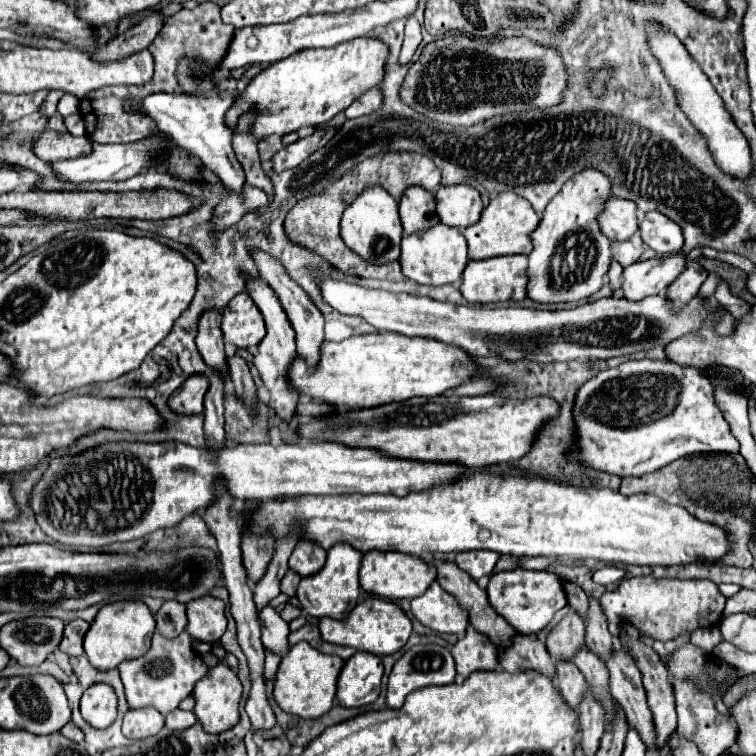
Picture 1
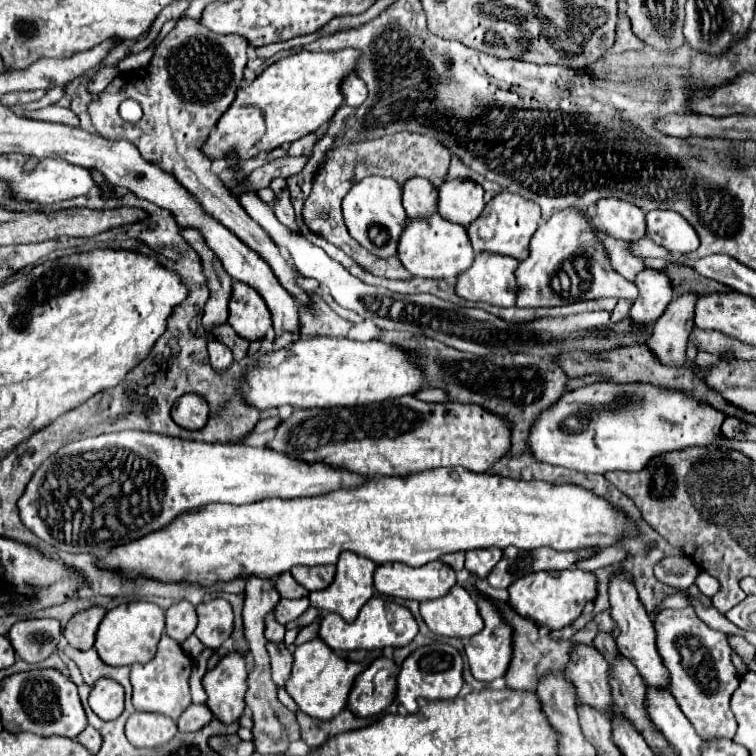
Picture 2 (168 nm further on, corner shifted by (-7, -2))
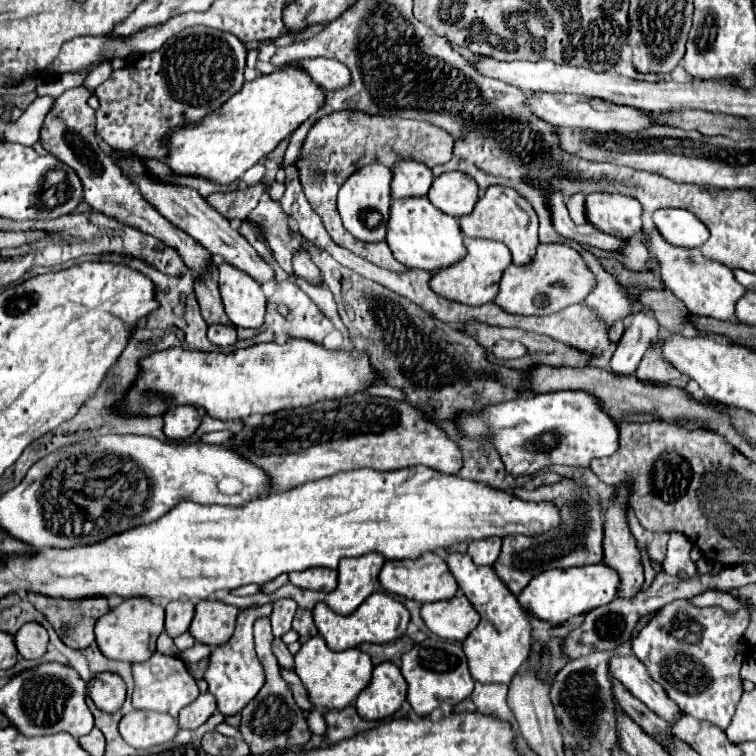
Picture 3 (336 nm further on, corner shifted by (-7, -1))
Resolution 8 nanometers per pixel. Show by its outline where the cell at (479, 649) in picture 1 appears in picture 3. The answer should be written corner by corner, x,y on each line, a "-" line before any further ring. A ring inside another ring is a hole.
448,553
444,555
444,561
450,573
454,573
458,587
464,591
468,601
476,607
476,611
482,617
478,627
462,643
462,649
470,663
472,677
480,683
508,685
530,655
532,647
530,615
520,607
516,595
512,595
512,591
504,587
504,581
496,575
492,565
478,567
472,561
472,557
468,557
468,553

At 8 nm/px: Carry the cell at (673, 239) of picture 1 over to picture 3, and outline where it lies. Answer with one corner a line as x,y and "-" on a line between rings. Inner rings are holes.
658,209
654,213
654,225
660,235
676,247
702,247
710,237
708,227
684,209

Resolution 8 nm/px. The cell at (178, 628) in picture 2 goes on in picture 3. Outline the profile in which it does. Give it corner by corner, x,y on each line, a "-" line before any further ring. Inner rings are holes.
170,601
166,605
166,633
170,637
178,637
188,631
194,617
192,601

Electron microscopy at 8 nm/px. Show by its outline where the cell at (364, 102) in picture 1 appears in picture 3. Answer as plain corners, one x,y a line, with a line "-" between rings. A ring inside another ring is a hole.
298,59
294,61
296,67
306,69
306,73
312,77
312,81
316,81
316,85
334,91
334,89
342,89
346,85
350,85
350,71
340,65
338,61
332,59

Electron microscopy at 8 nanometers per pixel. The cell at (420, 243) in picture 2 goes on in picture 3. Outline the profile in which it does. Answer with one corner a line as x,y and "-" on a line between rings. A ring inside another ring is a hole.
426,195
424,197
402,197
402,199
392,201
386,243
392,249
394,257
406,267
416,267
416,269
434,273
442,267
458,263
466,255
462,237
464,235
460,231
458,219
446,213
440,213
440,209
436,209
428,201

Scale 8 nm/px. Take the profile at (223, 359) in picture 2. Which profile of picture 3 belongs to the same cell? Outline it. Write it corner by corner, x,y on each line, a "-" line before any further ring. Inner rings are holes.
210,325
208,339
220,347
232,345
232,343
236,343
236,329
232,325

